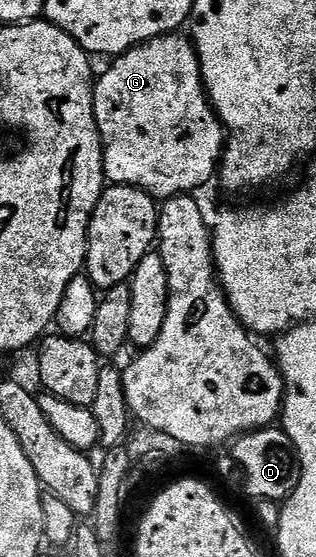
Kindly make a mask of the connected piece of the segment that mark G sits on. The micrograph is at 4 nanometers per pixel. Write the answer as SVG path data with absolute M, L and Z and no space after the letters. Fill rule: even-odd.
M169 34L148 40L129 52L124 52L111 61L112 68L104 73L99 73L94 84L92 93L92 105L96 115L96 125L100 131L100 143L104 146L104 179L109 185L125 184L131 188L141 188L153 198L167 198L170 196L182 196L195 193L195 188L200 188L208 179L215 177L218 172L218 165L222 159L224 145L226 143L226 129L217 118L211 102L208 100L208 93L204 91L204 80L200 77L200 60L196 57L196 45L184 34Z

